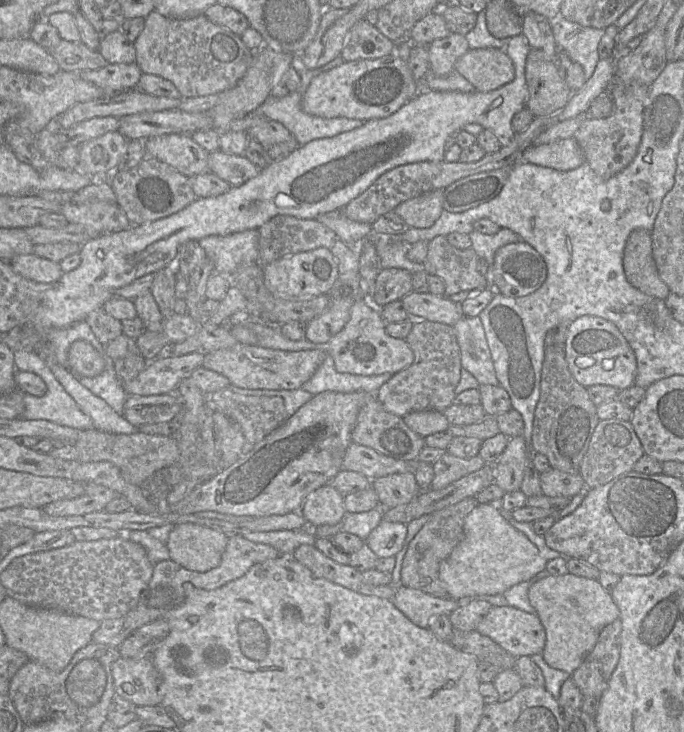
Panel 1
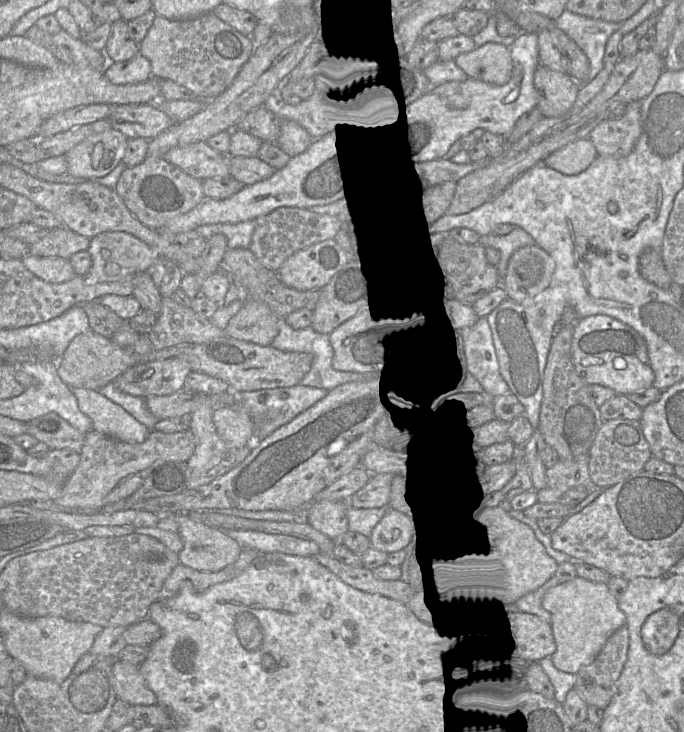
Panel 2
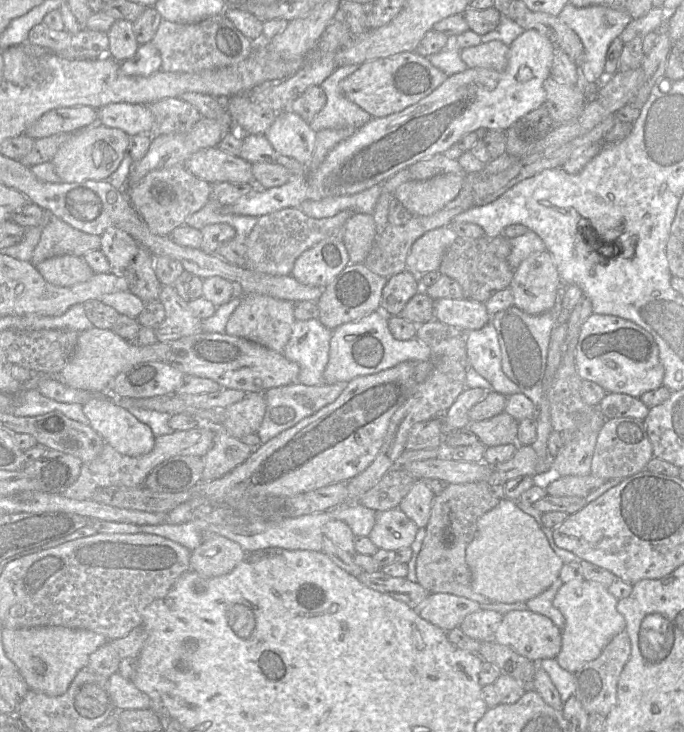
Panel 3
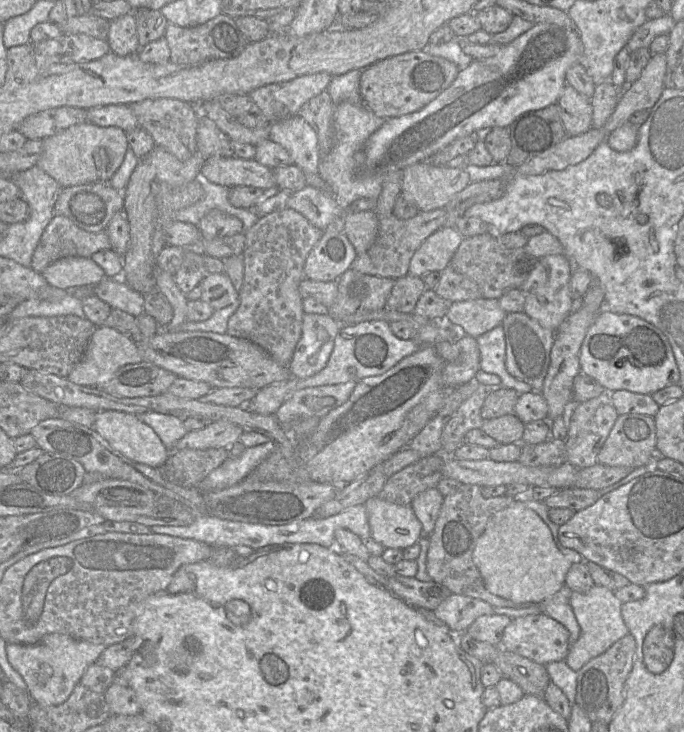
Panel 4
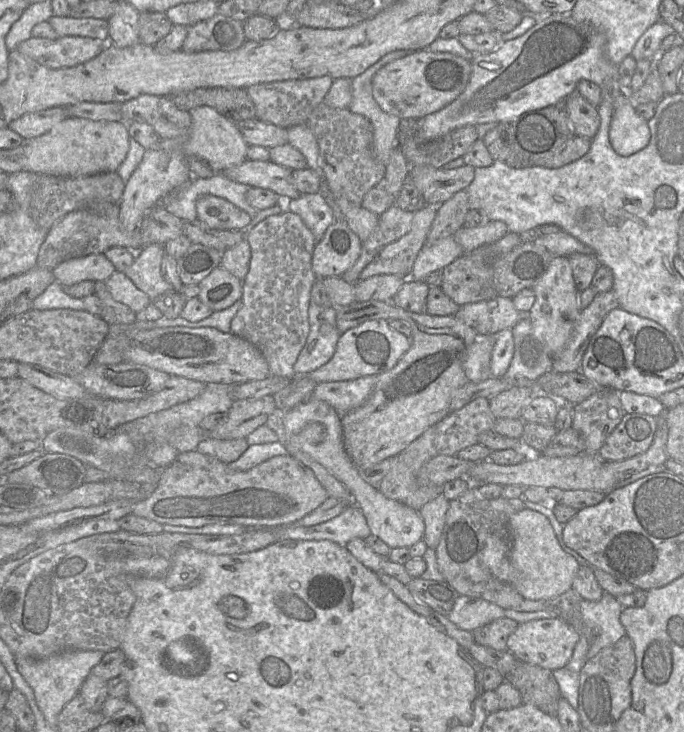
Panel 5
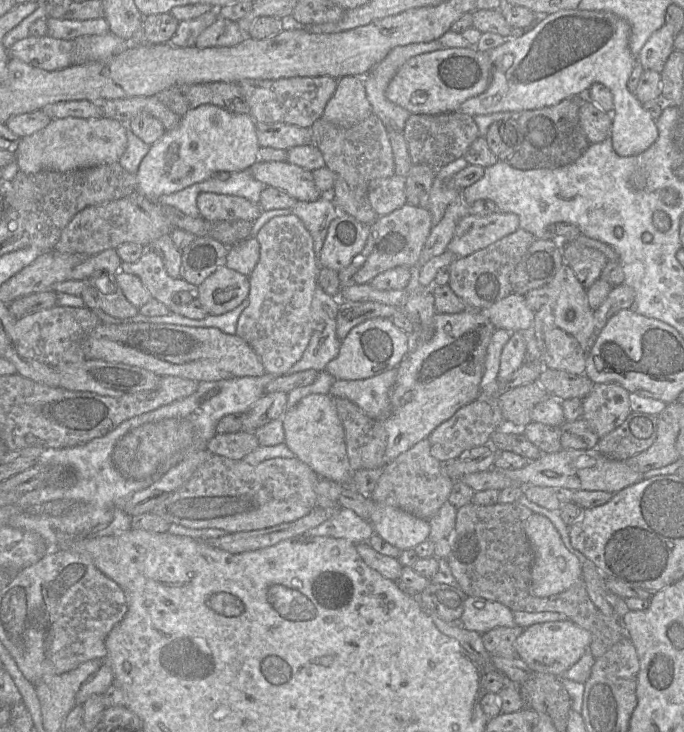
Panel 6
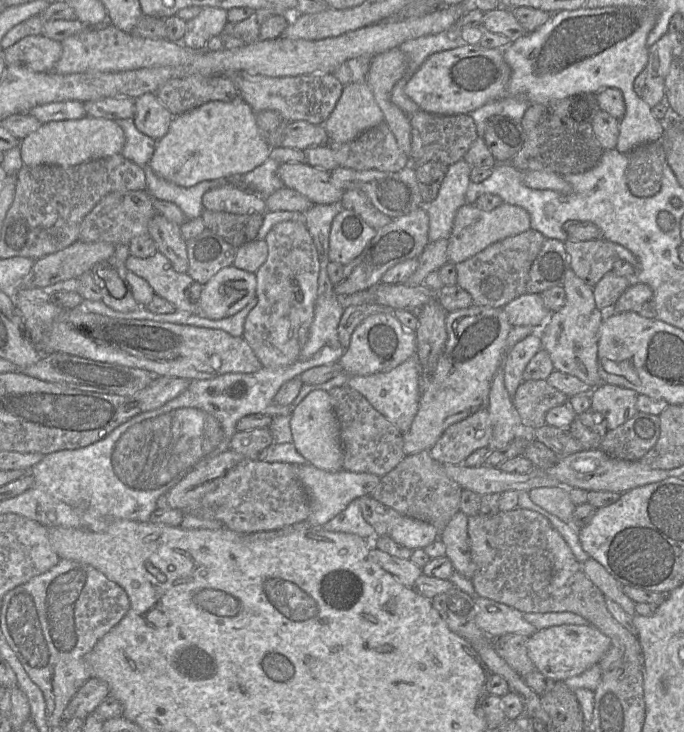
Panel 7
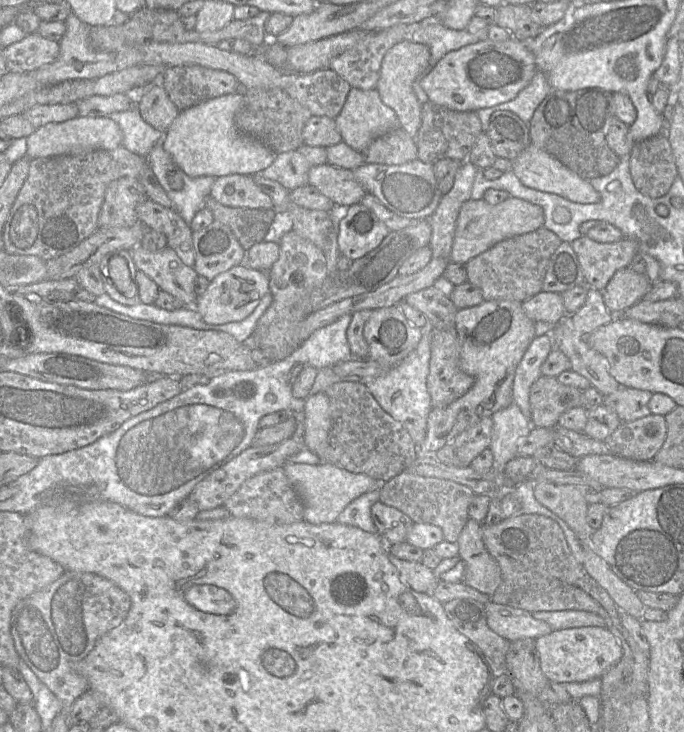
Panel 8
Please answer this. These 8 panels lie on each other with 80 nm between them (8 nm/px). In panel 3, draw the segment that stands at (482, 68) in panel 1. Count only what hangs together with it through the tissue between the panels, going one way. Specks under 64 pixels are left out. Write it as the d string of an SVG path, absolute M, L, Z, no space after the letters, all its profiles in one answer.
M493 40L462 49L460 57L468 68L503 72L508 65L509 47L501 41Z

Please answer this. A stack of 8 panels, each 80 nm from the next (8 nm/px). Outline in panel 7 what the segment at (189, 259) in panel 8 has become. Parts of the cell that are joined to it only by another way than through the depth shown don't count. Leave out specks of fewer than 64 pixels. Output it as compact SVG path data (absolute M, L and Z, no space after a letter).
M157 212L148 224L148 234L154 240L157 251L159 251L168 258L174 270L179 273L186 273L189 266L187 255L187 242L181 235L180 226L181 225L171 222Z

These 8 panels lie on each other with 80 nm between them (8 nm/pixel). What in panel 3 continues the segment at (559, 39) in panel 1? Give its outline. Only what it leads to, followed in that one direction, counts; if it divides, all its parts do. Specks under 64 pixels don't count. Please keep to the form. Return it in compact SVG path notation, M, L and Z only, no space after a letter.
M570 3L564 6L558 17L576 32L582 41L584 56L580 64L580 76L583 85L598 85L599 88L605 78L605 61L609 45L621 35L633 18L626 11L607 6L575 7Z

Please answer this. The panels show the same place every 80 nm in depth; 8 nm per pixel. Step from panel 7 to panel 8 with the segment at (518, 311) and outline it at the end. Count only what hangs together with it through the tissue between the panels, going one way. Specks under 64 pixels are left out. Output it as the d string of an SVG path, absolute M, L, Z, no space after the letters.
M541 291L522 302L526 316L534 322L557 324L566 314L561 293Z

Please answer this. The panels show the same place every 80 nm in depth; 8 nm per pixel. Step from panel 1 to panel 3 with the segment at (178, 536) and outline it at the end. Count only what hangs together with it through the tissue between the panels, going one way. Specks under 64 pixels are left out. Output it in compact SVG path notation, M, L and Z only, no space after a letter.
M213 534L191 552L190 570L204 579L221 576L232 571L247 553L236 542Z

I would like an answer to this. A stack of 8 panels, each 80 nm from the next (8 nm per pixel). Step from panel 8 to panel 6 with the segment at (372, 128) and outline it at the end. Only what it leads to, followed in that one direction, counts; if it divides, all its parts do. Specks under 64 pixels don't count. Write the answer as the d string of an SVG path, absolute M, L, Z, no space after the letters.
M346 76L338 79L336 91L325 107L323 118L342 127L351 127L372 114L362 77Z

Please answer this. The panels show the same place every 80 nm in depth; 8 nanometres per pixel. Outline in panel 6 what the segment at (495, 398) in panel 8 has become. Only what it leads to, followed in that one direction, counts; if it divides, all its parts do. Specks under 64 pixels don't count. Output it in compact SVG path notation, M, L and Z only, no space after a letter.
M467 309L461 313L438 314L433 318L434 335L428 341L411 342L411 350L397 366L395 384L390 393L391 415L380 420L386 433L385 458L391 461L452 417L457 410L479 399L487 348L496 331L481 310Z

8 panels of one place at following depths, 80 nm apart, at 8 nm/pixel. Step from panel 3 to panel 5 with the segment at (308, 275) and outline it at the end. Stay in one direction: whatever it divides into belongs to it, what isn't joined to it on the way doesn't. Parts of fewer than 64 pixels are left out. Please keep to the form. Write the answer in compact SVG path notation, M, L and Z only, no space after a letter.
M332 222L312 254L316 278L341 277L356 262L362 242L347 222Z

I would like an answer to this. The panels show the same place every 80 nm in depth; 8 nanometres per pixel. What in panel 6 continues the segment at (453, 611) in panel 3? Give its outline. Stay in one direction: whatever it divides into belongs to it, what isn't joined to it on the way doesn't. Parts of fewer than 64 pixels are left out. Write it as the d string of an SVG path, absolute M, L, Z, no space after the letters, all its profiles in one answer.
M468 596L461 617L463 628L481 634L496 627L518 626L507 606L481 597Z

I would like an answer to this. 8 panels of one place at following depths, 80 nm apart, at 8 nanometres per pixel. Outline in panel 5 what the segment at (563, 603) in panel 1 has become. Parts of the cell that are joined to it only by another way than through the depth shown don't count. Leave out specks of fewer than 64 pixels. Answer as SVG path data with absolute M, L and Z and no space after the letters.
M604 591L603 596L598 601L583 599L580 603L580 609L585 624L595 634L588 649L588 659L627 635L620 620L623 606L615 596Z

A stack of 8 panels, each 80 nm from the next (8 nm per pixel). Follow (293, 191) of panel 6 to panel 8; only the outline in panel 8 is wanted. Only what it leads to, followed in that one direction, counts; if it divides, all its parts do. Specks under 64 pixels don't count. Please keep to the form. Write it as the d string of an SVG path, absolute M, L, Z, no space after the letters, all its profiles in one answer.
M329 164L312 166L308 174L308 185L315 187L342 210L360 203L367 194L356 181L352 170Z

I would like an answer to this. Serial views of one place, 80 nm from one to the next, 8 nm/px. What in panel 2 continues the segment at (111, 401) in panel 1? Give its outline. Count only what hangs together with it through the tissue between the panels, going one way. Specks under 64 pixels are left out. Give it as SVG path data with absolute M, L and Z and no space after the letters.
M113 382L98 390L113 403L121 406L138 422L145 425L151 432L159 421L146 407L144 398L131 396L120 391Z

